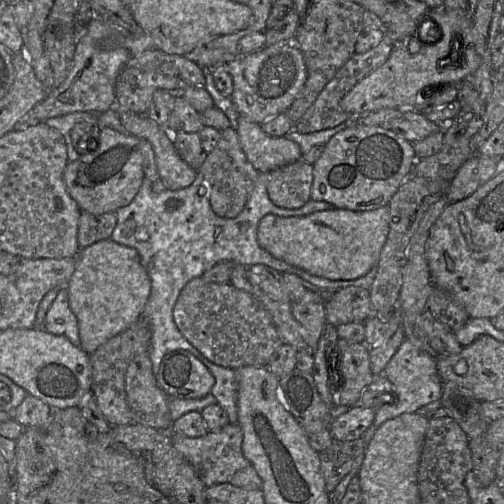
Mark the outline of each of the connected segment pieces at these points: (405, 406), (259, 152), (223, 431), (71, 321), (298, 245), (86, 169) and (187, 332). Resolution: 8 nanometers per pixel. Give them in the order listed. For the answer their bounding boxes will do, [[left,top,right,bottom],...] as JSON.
[[352,339,443,477],[236,116,303,173],[171,423,251,487],[42,288,81,347],[258,206,390,280],[63,128,144,215],[173,277,283,368]]

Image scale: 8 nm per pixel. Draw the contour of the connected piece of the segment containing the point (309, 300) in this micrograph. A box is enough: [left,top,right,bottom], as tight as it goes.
[291,292,327,354]

